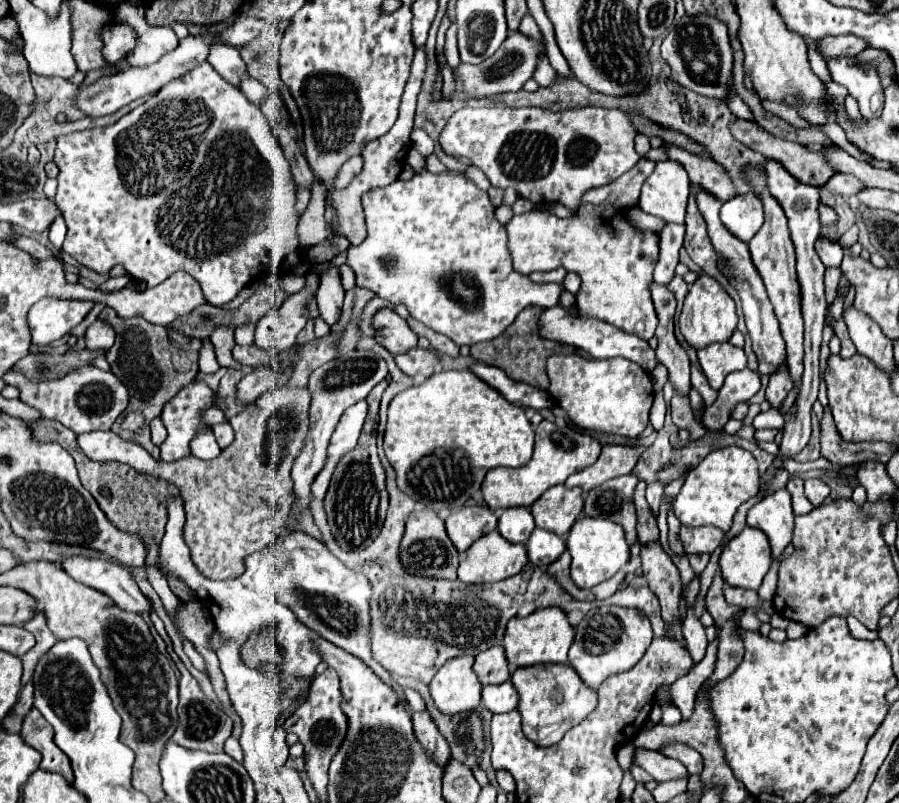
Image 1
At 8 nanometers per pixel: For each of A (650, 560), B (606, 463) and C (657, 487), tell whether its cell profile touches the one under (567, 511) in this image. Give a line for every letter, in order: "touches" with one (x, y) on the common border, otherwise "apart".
A: apart
B: touches (574, 487)
C: apart

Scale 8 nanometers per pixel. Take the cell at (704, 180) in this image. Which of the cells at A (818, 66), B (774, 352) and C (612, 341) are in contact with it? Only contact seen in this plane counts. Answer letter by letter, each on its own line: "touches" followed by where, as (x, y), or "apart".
A: apart
B: touches (711, 194)
C: apart

